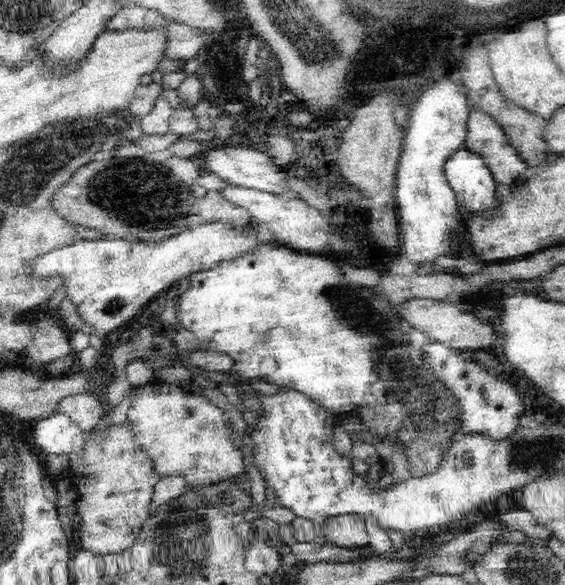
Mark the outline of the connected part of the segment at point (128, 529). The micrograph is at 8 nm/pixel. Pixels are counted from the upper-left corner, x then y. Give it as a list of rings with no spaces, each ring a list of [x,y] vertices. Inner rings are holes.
[[[125,422],[123,426],[117,424],[113,428],[107,426],[107,430],[103,428],[101,432],[93,432],[89,436],[89,440],[83,446],[83,452],[79,454],[71,454],[69,456],[69,478],[73,480],[77,492],[79,492],[79,500],[77,500],[77,514],[81,516],[81,548],[77,552],[91,552],[97,558],[105,558],[109,554],[121,554],[125,550],[129,550],[135,540],[139,538],[143,524],[151,518],[149,516],[149,502],[155,490],[155,484],[159,484],[161,480],[155,478],[155,462],[145,454],[145,450],[137,448],[133,442],[133,432],[131,432],[131,424]]]

